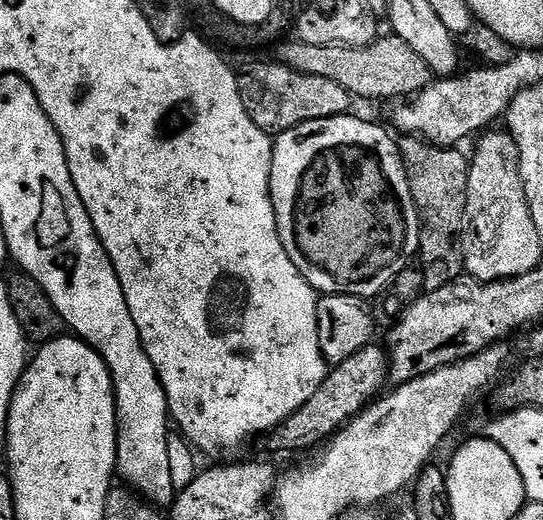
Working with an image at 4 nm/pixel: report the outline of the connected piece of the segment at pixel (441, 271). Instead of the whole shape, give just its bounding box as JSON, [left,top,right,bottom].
[397,135,470,291]

